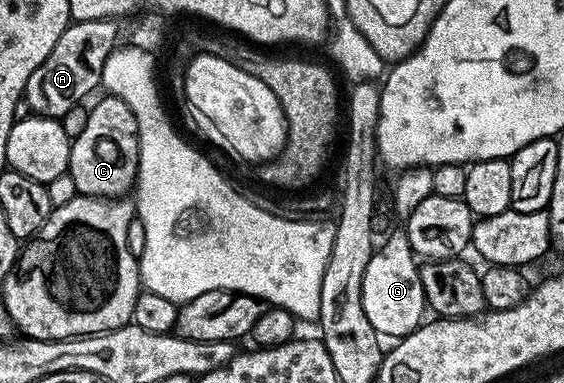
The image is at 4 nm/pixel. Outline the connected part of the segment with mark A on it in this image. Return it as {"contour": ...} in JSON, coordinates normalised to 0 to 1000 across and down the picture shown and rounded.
{"contour":[[[199,47],[190,52],[154,52],[152,57],[124,55],[122,70],[105,94],[98,125],[90,125],[90,146],[55,188],[55,209],[48,209],[48,230],[41,258],[43,274],[60,298],[78,308],[110,311],[119,292],[138,285],[144,266],[167,232],[179,222],[183,167],[190,167],[190,146],[209,117],[209,60]]]}

